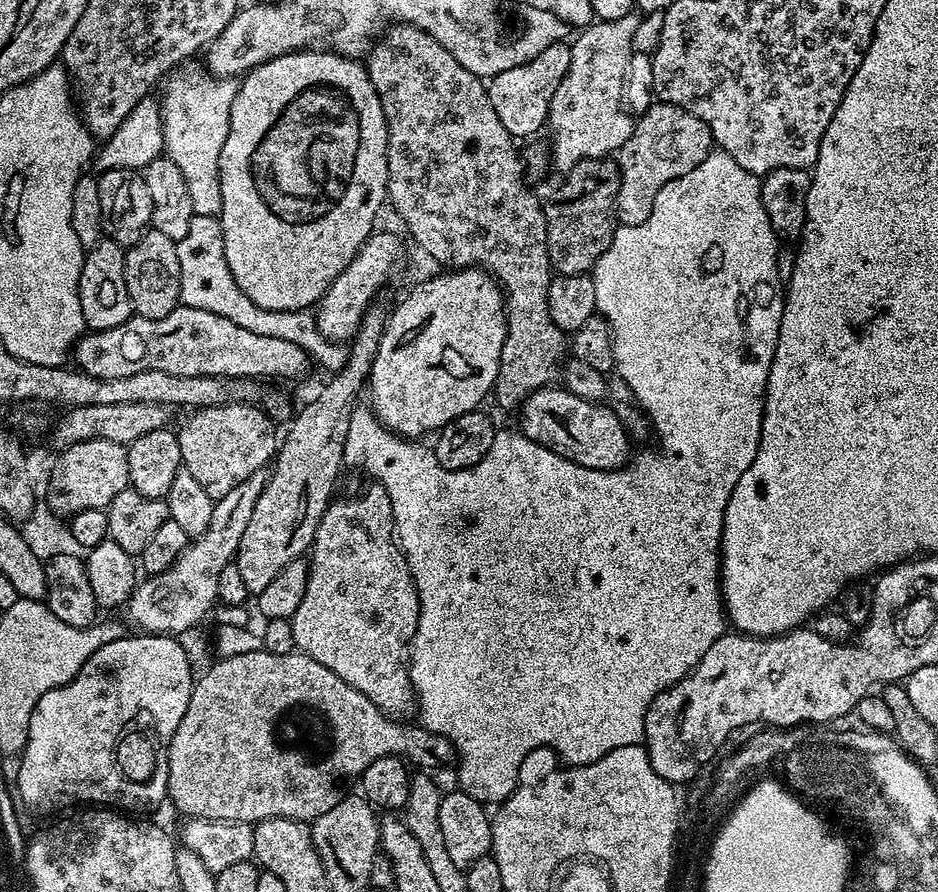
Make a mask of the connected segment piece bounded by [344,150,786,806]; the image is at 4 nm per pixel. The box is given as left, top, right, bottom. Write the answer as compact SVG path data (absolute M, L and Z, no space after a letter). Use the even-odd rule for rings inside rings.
M714 150L690 174L682 174L682 178L674 178L658 190L658 194L652 200L652 213L642 226L626 226L620 224L612 233L612 240L608 243L608 249L598 258L596 267L592 269L590 275L594 282L594 298L596 299L596 312L606 318L606 322L612 331L612 345L614 346L614 358L616 359L615 371L620 372L622 379L628 383L630 391L636 395L636 400L642 407L648 411L648 416L652 419L652 424L656 427L656 436L660 439L660 448L652 448L649 452L640 452L631 457L629 463L623 468L617 468L609 473L598 470L597 468L587 468L581 464L576 464L573 460L562 458L558 454L547 450L532 450L536 452L499 452L493 450L489 452L488 459L478 462L473 468L463 468L462 470L450 470L450 484L448 484L448 496L440 496L426 484L426 474L432 468L428 464L428 450L425 445L422 446L412 438L397 436L389 428L385 428L376 418L376 413L372 411L367 403L360 402L354 411L350 414L350 430L346 430L346 446L344 447L344 459L349 465L363 465L372 475L371 479L380 484L390 494L390 506L392 507L392 527L397 544L404 552L406 562L410 566L410 574L414 578L414 586L418 590L420 599L420 613L418 614L418 626L412 639L412 657L408 663L408 673L412 683L412 691L416 694L416 703L418 705L419 723L428 728L434 734L442 734L452 743L455 755L458 757L458 763L455 765L456 776L460 779L458 784L459 791L470 794L478 803L485 806L499 806L516 791L520 776L520 767L524 764L524 759L531 754L535 748L553 748L560 756L565 756L563 763L565 765L593 764L598 758L610 754L610 750L618 750L618 746L630 746L639 744L644 738L644 719L646 710L650 702L659 692L664 692L681 680L683 676L688 675L697 664L700 663L702 654L714 646L714 642L719 636L726 632L726 613L724 611L724 598L720 594L720 539L722 538L722 526L724 525L724 515L726 514L726 502L730 502L730 494L742 478L746 466L754 462L754 454L760 445L760 427L764 417L764 394L768 387L768 371L771 361L774 358L774 350L778 342L778 330L780 329L780 319L784 309L785 285L778 282L778 261L776 260L776 250L778 247L778 237L775 230L770 226L770 218L766 214L766 206L762 206L760 197L760 180L754 174L742 170L730 154Z

